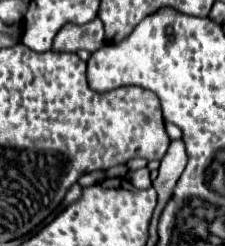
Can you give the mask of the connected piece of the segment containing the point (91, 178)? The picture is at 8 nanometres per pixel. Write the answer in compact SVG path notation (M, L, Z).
M94 170L94 172L84 174L84 176L78 180L78 184L90 186L90 184L96 184L96 182L102 182L102 180L106 180L106 170Z

